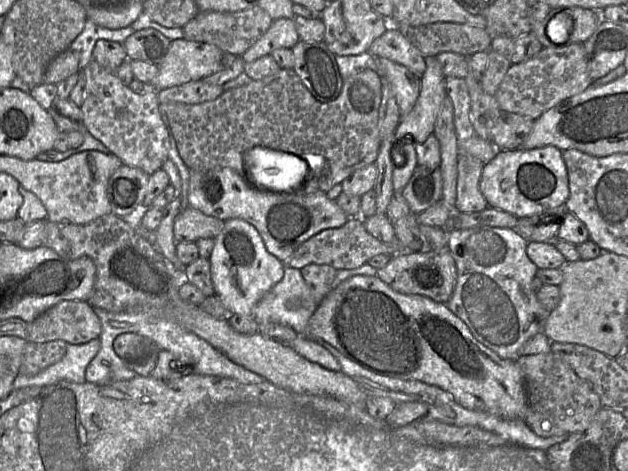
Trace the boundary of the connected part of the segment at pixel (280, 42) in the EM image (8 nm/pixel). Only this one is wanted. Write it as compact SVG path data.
M279 18L272 22L266 33L242 56L245 63L253 62L274 50L292 48L300 41L293 19Z

